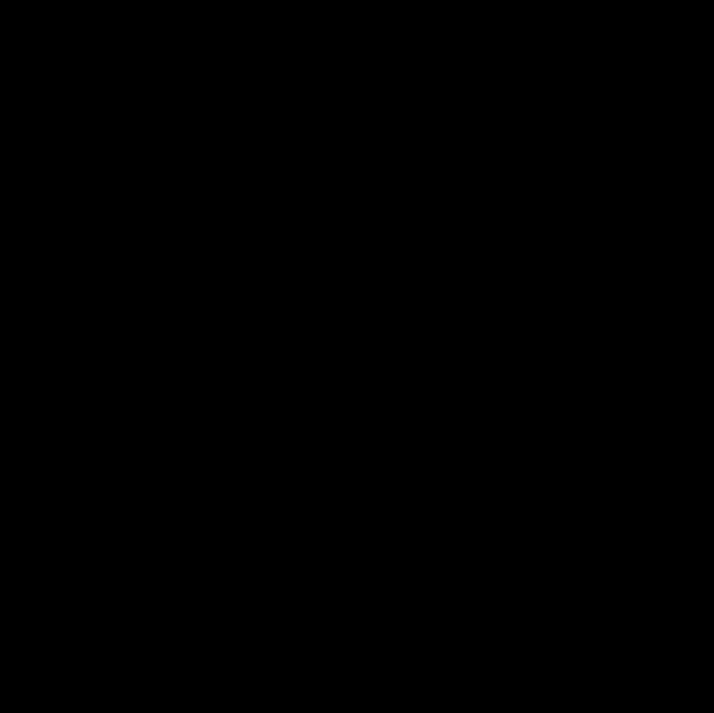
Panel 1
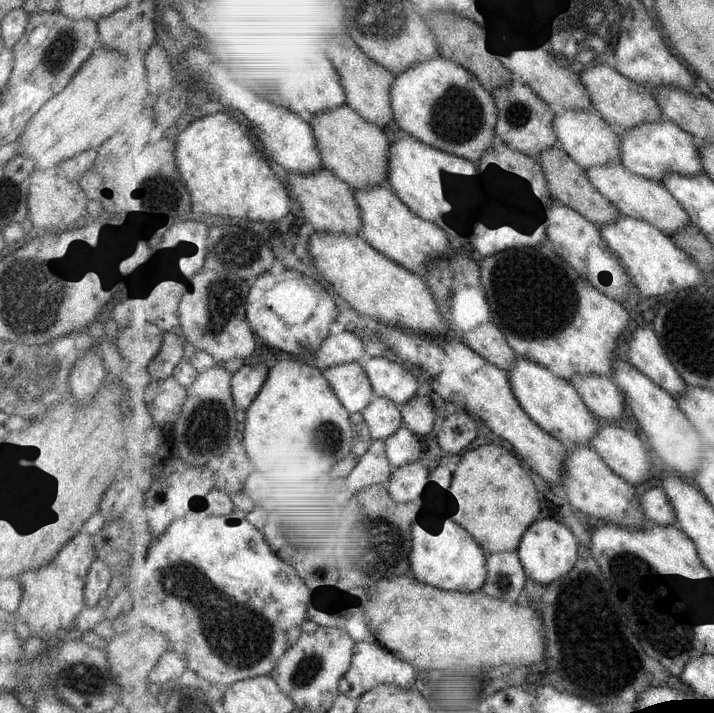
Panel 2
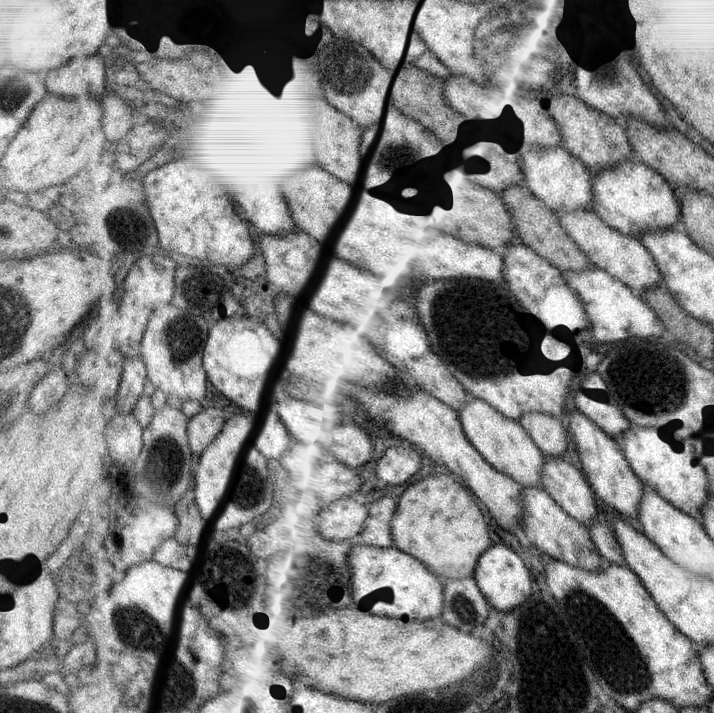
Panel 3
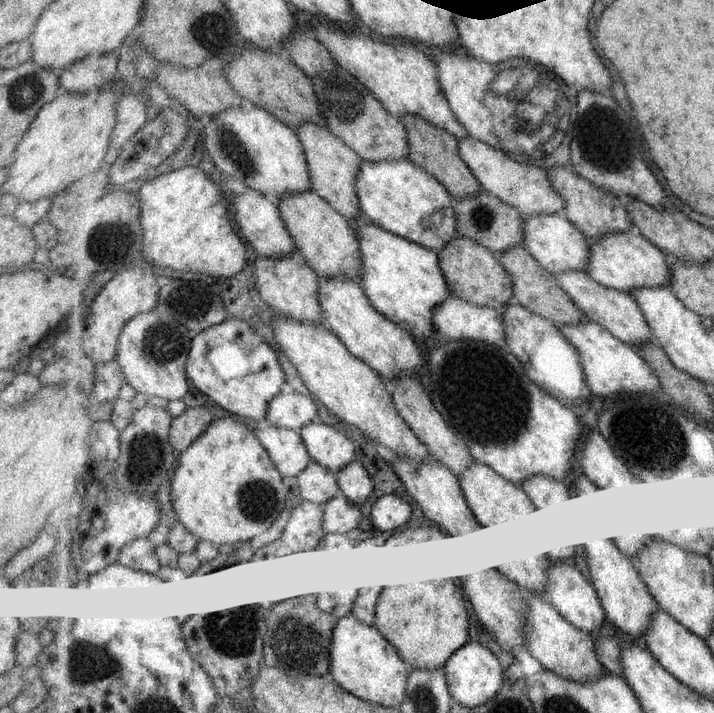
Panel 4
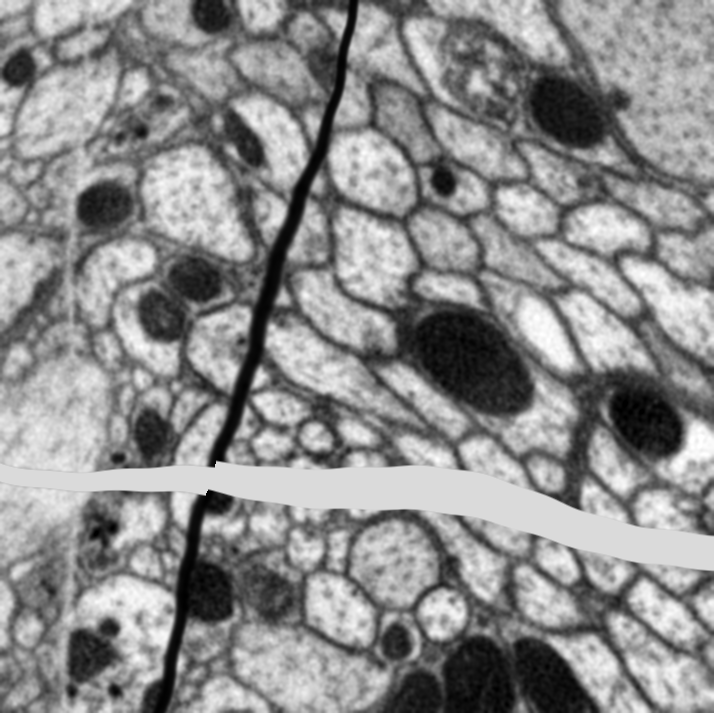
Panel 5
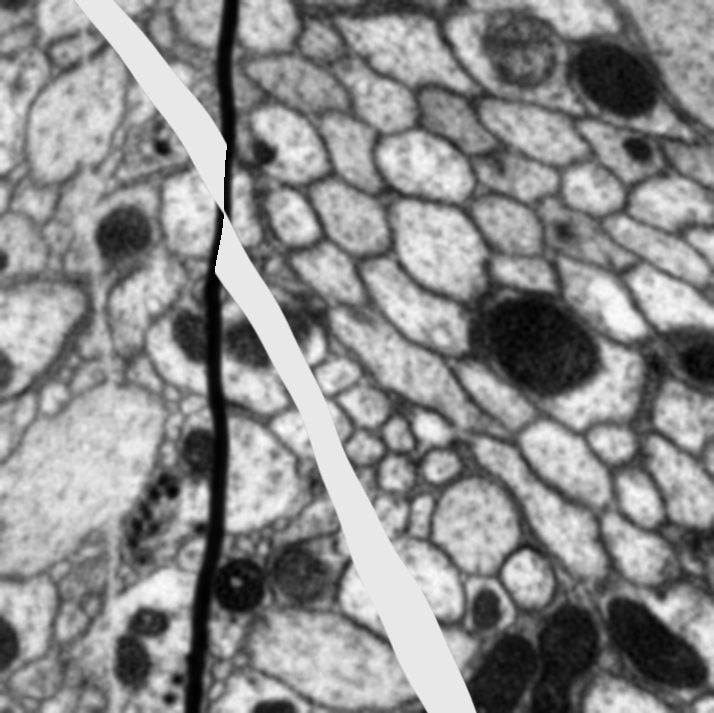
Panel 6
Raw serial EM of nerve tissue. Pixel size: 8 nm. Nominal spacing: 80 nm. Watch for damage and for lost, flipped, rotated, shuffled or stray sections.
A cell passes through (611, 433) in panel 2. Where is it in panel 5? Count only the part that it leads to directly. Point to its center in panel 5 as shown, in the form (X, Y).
(554, 556)

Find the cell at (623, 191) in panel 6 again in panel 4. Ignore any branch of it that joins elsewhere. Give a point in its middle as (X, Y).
(555, 241)

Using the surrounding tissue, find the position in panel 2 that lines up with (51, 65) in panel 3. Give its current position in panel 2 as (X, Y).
(107, 4)

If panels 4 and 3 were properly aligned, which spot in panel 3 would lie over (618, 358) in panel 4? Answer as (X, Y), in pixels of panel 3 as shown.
(631, 313)

